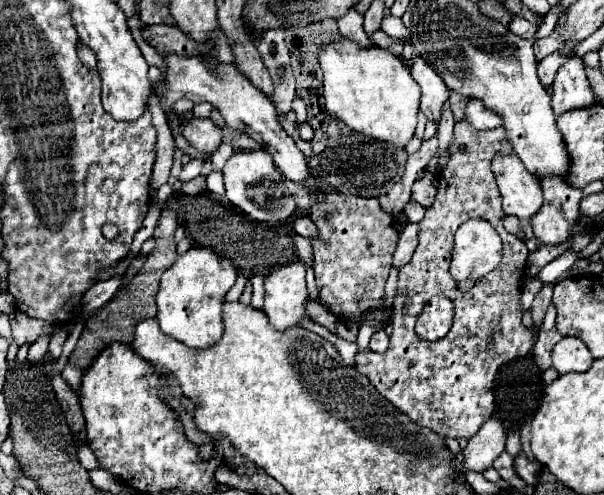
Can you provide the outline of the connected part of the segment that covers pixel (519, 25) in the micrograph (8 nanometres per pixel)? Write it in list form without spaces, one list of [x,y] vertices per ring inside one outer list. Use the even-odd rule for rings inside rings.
[[[514,16],[512,20],[510,20],[510,24],[508,24],[508,30],[510,32],[514,32],[516,36],[524,36],[524,38],[534,38],[534,32],[538,30],[532,22],[528,22],[528,20],[524,20],[524,18],[518,18],[518,16]]]

